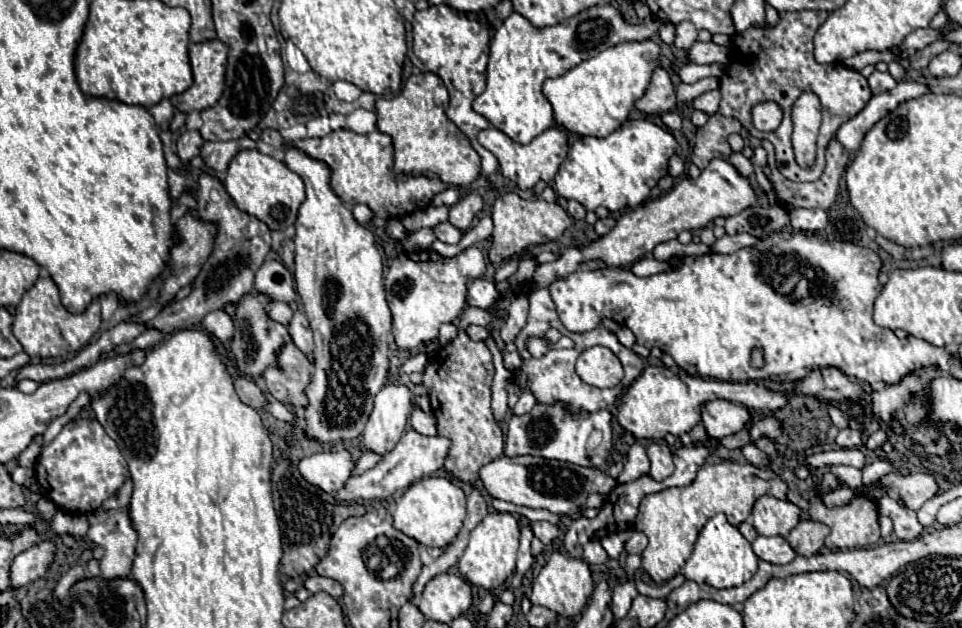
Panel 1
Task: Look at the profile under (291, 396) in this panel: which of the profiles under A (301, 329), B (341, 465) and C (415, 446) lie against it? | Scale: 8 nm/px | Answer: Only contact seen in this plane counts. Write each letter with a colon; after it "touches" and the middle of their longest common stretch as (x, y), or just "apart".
A: touches (301, 350)
B: apart
C: apart

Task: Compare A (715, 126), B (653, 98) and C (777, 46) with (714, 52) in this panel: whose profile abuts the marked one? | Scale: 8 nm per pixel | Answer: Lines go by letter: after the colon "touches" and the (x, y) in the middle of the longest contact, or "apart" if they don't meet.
A: apart
B: apart
C: touches (728, 55)

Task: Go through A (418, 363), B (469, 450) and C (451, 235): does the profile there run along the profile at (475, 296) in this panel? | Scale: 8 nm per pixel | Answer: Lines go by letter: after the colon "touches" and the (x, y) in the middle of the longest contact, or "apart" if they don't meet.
A: apart
B: touches (480, 308)
C: apart

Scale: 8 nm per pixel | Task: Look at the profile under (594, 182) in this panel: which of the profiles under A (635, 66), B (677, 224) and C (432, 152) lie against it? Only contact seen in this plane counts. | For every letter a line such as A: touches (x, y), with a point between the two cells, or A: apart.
A: touches (606, 135)
B: touches (634, 207)
C: apart

